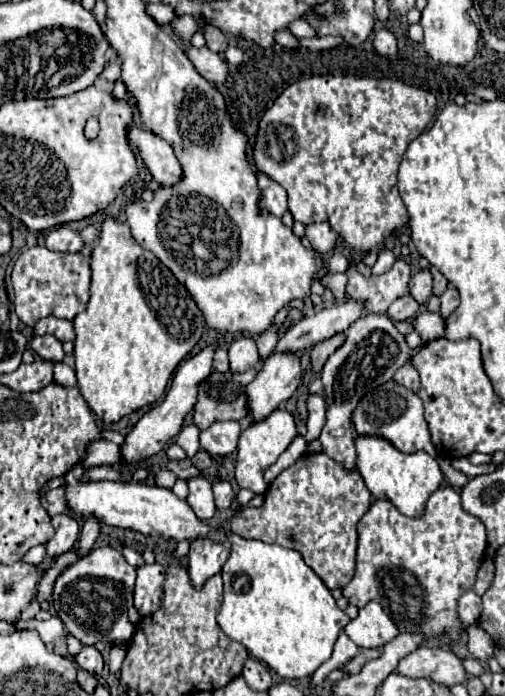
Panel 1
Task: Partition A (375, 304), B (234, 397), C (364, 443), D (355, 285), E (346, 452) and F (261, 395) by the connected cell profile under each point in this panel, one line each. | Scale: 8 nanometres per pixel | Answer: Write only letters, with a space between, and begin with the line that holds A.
A D
B
C
E
F

